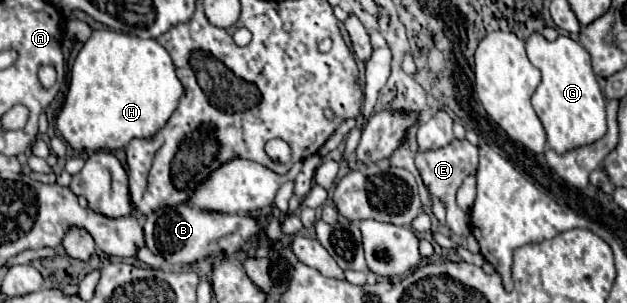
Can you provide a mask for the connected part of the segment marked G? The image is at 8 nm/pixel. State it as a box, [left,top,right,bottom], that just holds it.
[527,33,607,155]

